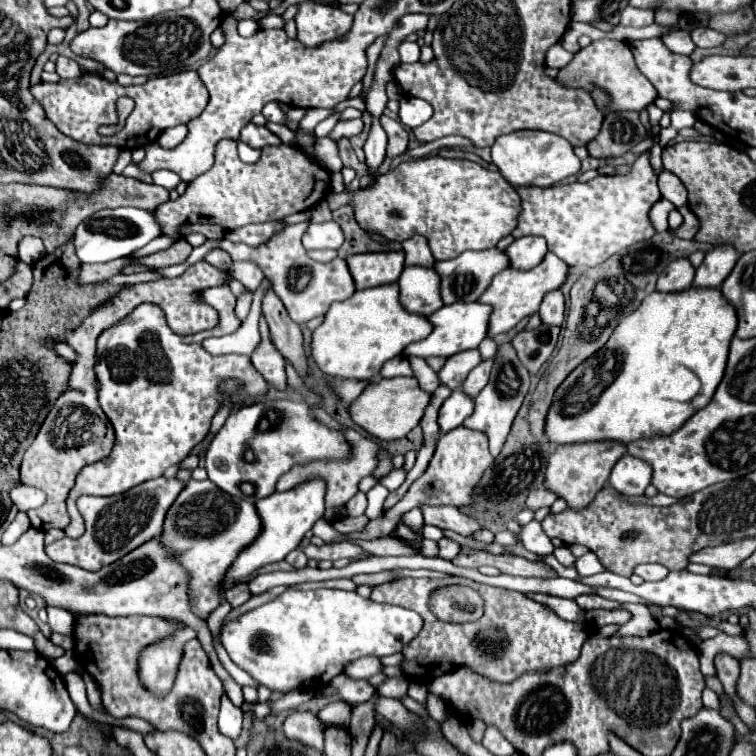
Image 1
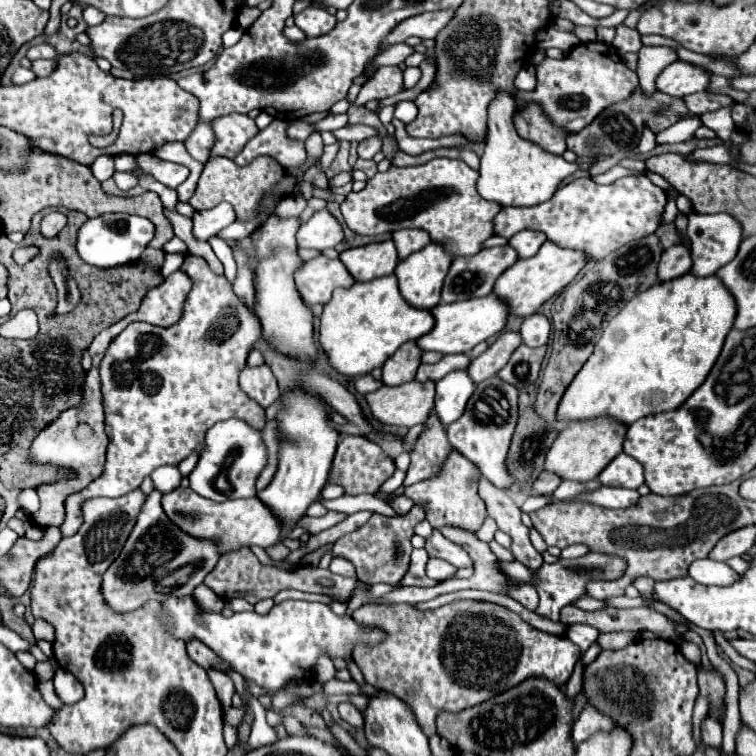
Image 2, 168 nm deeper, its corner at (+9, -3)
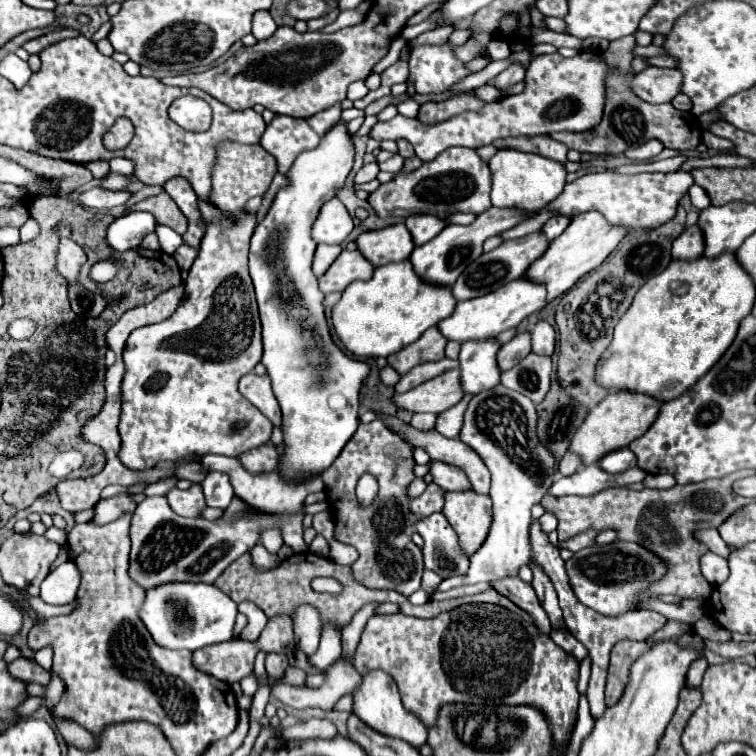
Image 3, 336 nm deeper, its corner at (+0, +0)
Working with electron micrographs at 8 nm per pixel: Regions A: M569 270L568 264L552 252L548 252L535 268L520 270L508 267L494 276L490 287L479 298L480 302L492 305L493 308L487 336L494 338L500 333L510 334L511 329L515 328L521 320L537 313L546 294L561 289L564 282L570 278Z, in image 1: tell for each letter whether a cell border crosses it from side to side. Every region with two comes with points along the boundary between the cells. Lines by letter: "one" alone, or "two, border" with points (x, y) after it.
A: one

